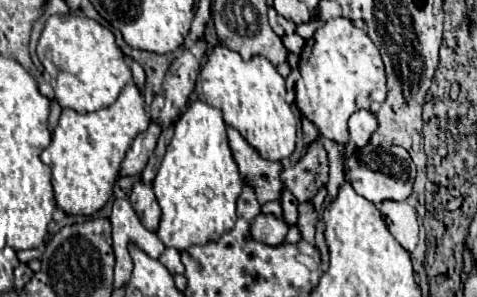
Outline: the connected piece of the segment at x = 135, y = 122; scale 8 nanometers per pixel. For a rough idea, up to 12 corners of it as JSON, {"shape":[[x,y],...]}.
{"shape":[[135,84],[97,112],[65,108],[51,144],[57,208],[93,216],[149,118]]}

